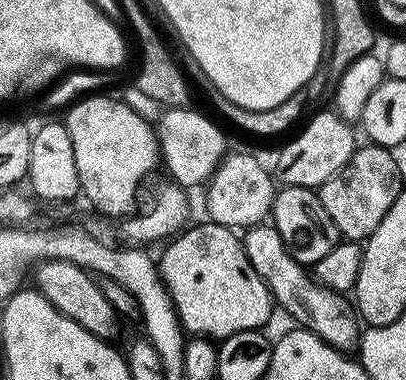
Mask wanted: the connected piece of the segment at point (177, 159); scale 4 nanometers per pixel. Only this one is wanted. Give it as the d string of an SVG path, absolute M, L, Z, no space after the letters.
M175 106L164 111L161 123L156 123L157 143L161 149L161 162L169 169L168 177L182 188L204 187L225 159L225 134L212 122L208 113L200 114L194 108Z

